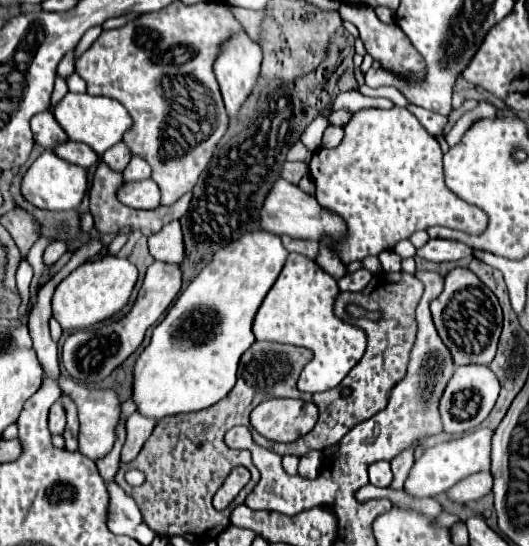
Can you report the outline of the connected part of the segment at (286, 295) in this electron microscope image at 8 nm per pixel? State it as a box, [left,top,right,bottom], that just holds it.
[253,253,365,393]

